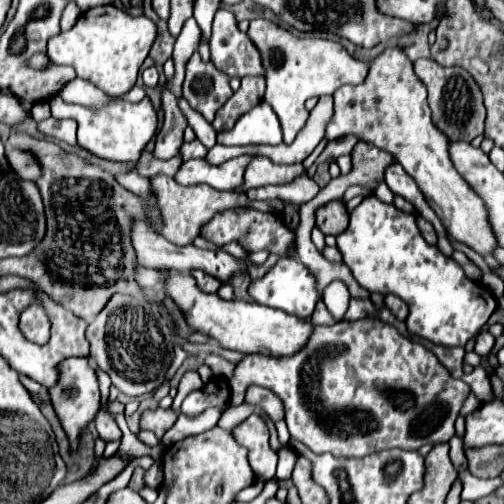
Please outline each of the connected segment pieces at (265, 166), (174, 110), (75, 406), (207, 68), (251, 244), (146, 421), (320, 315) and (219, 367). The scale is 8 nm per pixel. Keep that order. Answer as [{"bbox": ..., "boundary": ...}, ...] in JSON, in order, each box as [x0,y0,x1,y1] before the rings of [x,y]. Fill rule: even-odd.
[{"bbox":[234,154,304,192],"boundary":[[[254,154],[244,172],[244,182],[234,188],[234,192],[248,192],[250,188],[260,188],[266,184],[284,184],[304,172],[302,164],[274,164],[264,154]]]},{"bbox":[154,90,188,160],"boundary":[[[164,90],[162,92],[162,106],[164,106],[164,124],[156,134],[156,148],[154,148],[154,158],[160,160],[170,160],[170,156],[176,156],[182,144],[182,134],[188,126],[186,116],[178,108],[176,98]]]},{"bbox":[52,358,100,450],"boundary":[[[68,358],[60,366],[60,382],[52,388],[52,402],[56,408],[56,414],[62,422],[62,428],[66,430],[72,450],[76,448],[78,434],[82,428],[88,426],[88,422],[96,416],[100,410],[100,388],[96,378],[96,368],[90,364],[88,358]]]},{"bbox":[184,52,232,122],"boundary":[[[194,52],[186,64],[184,98],[198,110],[208,122],[212,122],[216,110],[232,96],[228,76],[218,72],[212,62],[202,62],[200,54]]]},{"bbox":[202,208,294,256],"boundary":[[[230,208],[224,212],[218,212],[202,230],[202,238],[216,246],[224,246],[232,240],[238,240],[248,252],[258,252],[262,248],[268,248],[274,254],[288,256],[288,248],[294,242],[294,234],[286,228],[280,214],[264,214],[252,208]]]},{"bbox":[140,408,178,438],"boundary":[[[156,408],[156,410],[148,410],[142,414],[142,422],[140,422],[140,428],[142,430],[152,430],[158,438],[164,436],[164,432],[176,422],[178,414],[168,408],[168,410],[162,410],[162,408]]]},{"bbox":[312,302,336,326],"boundary":[[[318,302],[316,310],[312,314],[312,322],[314,324],[322,324],[322,326],[332,326],[332,324],[336,324],[336,318],[326,310],[326,306],[322,302]]]},{"bbox":[206,354,236,380],"boundary":[[[210,354],[210,356],[206,356],[206,366],[212,368],[214,376],[220,376],[224,380],[230,380],[232,378],[232,370],[236,368],[236,362],[230,362],[230,360],[222,358],[222,356]]]}]

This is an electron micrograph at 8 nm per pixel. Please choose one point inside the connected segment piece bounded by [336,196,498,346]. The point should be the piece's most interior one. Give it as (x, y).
(383, 248)

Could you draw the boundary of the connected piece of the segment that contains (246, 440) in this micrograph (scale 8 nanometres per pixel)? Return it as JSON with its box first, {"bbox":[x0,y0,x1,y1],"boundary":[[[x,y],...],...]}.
{"bbox":[232,414,278,480],"boundary":[[[258,414],[246,418],[238,428],[232,430],[236,442],[248,448],[248,460],[254,474],[260,480],[272,480],[276,474],[278,452],[274,452],[268,444],[268,428]]]}

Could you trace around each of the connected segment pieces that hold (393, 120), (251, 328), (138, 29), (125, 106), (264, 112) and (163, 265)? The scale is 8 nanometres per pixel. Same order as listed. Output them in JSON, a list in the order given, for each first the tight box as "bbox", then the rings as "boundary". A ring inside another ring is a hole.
[{"bbox":[324,48,498,256],"boundary":[[[390,48],[384,54],[380,54],[378,58],[374,58],[370,62],[370,72],[368,72],[364,84],[340,86],[334,92],[334,114],[332,114],[330,122],[326,124],[324,138],[326,140],[338,140],[346,134],[356,134],[358,138],[372,142],[382,150],[388,150],[394,156],[394,160],[398,164],[402,164],[402,168],[416,180],[426,202],[440,216],[440,220],[442,220],[446,232],[452,236],[452,240],[466,244],[468,248],[472,248],[480,256],[492,256],[492,252],[498,248],[498,240],[496,240],[496,234],[492,230],[484,200],[472,190],[472,186],[466,184],[466,180],[454,168],[450,154],[448,154],[448,140],[432,124],[430,108],[426,104],[426,88],[424,88],[424,84],[420,84],[418,76],[412,70],[412,62],[408,60],[408,56],[400,48]]]},{"bbox":[164,274,314,358],"boundary":[[[170,274],[164,280],[164,292],[176,300],[194,330],[206,332],[208,336],[218,340],[222,348],[238,350],[242,354],[268,354],[284,358],[300,352],[304,344],[308,344],[308,338],[314,330],[310,320],[296,318],[294,314],[288,314],[284,310],[274,310],[256,302],[222,300],[216,294],[204,294],[196,288],[196,282],[190,276]]]},{"bbox":[48,6,156,96],"boundary":[[[116,6],[94,8],[84,12],[72,30],[48,40],[48,58],[54,64],[72,66],[76,76],[96,84],[108,96],[122,96],[136,84],[138,70],[156,40],[156,32],[156,24],[148,16],[134,18]]]},{"bbox":[50,96,158,162],"boundary":[[[54,96],[50,100],[50,108],[54,118],[74,118],[78,122],[78,144],[106,160],[116,160],[116,162],[138,160],[142,150],[158,130],[158,114],[148,96],[136,104],[120,98],[110,100],[98,110],[78,104],[66,104],[60,96]]]},{"bbox":[218,102,282,146],"boundary":[[[260,102],[238,118],[234,128],[218,132],[218,144],[246,146],[246,144],[282,144],[282,130],[276,112]]]},{"bbox":[132,222,246,280],"boundary":[[[136,222],[132,226],[132,244],[136,248],[138,264],[146,266],[146,268],[168,270],[168,272],[178,272],[178,274],[188,274],[190,270],[202,270],[206,274],[216,276],[218,280],[228,280],[234,272],[246,270],[244,264],[240,264],[236,258],[232,258],[224,250],[202,250],[202,248],[196,248],[192,244],[190,246],[176,246],[176,244],[168,242],[166,238],[154,234],[152,230],[148,230],[142,222]]]}]

